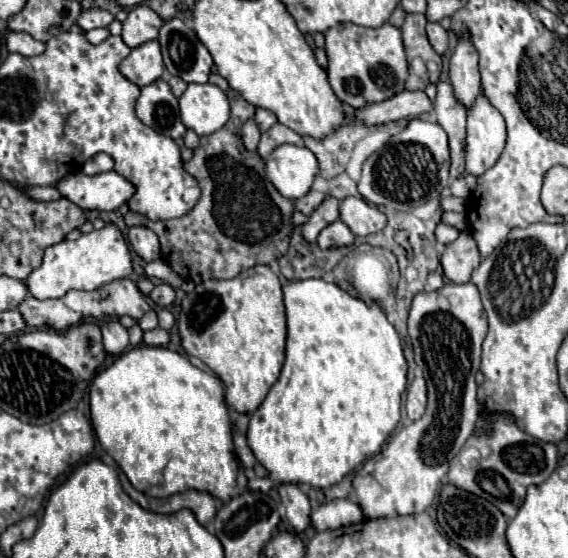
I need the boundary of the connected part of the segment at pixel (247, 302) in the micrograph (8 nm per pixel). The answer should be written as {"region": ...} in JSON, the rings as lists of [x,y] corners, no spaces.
{"region":[[[258,265],[242,271],[234,279],[212,279],[196,285],[180,303],[178,331],[182,347],[190,357],[198,357],[212,373],[216,373],[226,387],[226,403],[232,405],[236,413],[254,413],[264,401],[270,387],[276,383],[282,363],[284,363],[284,341],[286,341],[286,315],[282,303],[282,289],[278,277],[270,267]]]}

